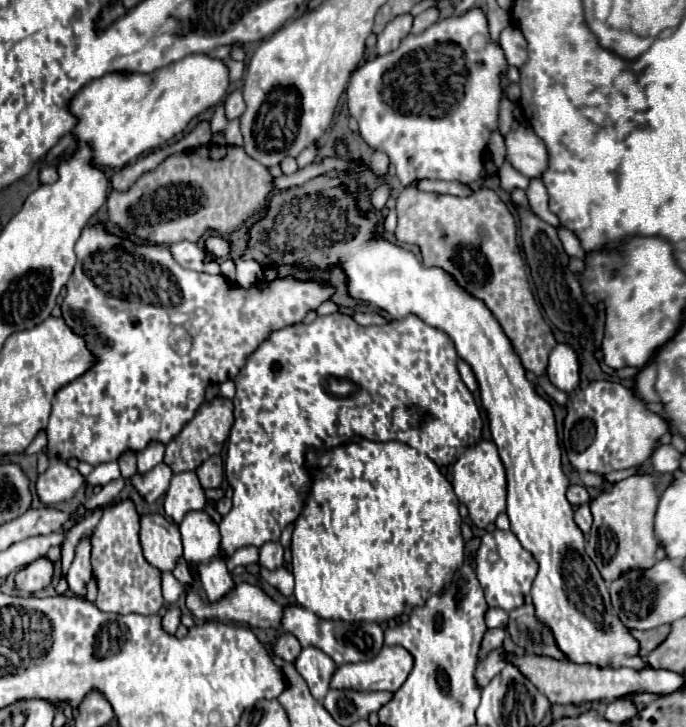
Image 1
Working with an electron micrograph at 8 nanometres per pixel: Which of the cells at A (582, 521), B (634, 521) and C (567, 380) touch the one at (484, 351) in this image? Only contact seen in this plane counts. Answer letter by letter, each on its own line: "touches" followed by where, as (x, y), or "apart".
A: touches (577, 525)
B: touches (593, 561)
C: apart

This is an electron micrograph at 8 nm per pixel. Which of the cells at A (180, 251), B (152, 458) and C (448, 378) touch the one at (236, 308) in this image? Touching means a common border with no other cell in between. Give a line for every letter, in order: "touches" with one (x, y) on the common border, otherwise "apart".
A: touches (188, 268)
B: touches (150, 442)
C: touches (261, 343)

